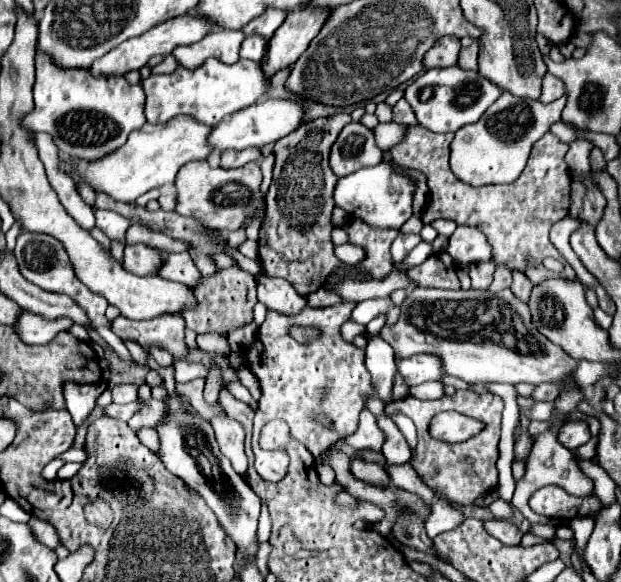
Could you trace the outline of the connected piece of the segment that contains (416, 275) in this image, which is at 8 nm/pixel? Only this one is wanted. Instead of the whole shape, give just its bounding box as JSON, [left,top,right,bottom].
[407,253,461,289]

